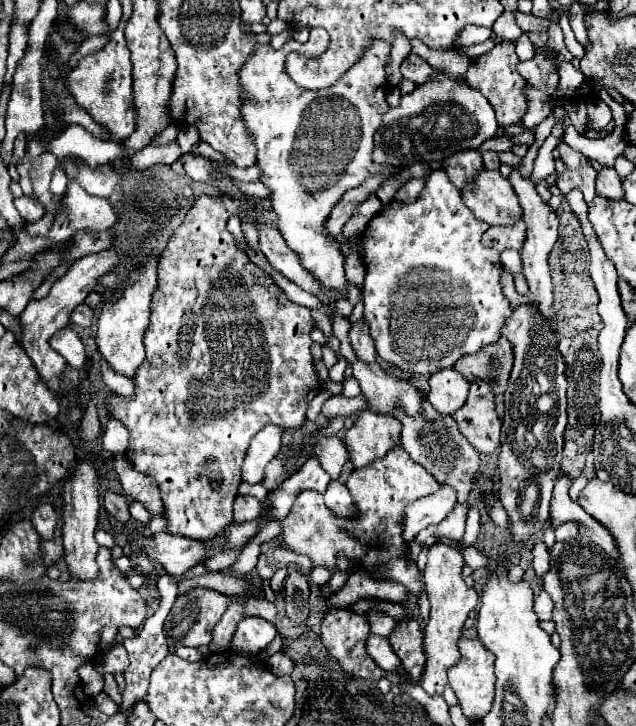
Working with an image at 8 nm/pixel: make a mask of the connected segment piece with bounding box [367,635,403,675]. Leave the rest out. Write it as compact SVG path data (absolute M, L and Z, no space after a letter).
M369 635L367 649L369 649L373 661L375 661L383 671L403 675L401 661L399 661L399 657L395 655L395 651L393 651L393 647L389 645L387 639L381 639L381 637L377 637L377 635Z

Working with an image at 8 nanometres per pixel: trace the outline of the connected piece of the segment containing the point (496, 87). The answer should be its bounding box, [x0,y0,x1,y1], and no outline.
[465,41,529,127]

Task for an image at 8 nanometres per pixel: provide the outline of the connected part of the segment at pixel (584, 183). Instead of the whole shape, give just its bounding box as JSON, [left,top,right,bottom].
[557,139,597,207]

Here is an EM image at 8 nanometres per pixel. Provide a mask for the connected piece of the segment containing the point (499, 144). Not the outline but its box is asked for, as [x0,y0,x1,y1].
[478,135,513,153]

